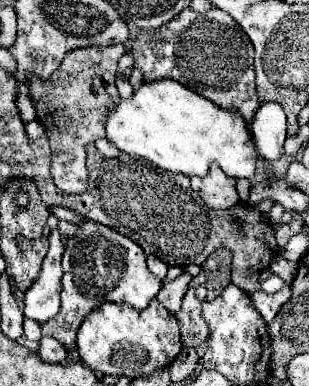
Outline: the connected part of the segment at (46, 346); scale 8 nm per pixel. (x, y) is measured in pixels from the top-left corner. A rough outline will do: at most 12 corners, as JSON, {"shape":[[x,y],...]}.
{"shape":[[51,336],[39,340],[43,362],[65,362],[67,348]]}

